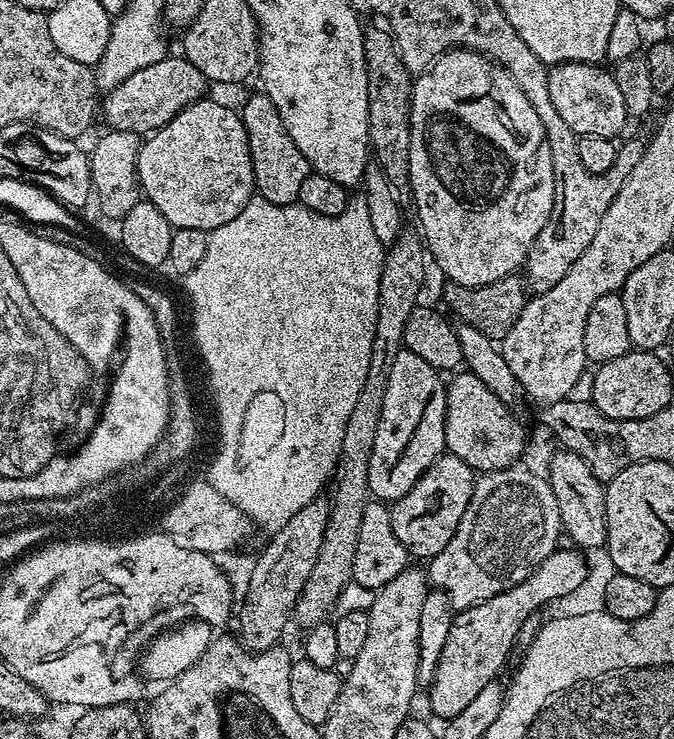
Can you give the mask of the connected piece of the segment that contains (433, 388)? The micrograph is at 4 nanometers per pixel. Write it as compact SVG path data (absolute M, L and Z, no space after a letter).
M407 350L398 354L390 367L381 417L369 460L368 491L377 501L395 502L405 496L410 486L414 486L414 482L426 474L430 465L445 455L447 393L441 373L430 366L430 362Z

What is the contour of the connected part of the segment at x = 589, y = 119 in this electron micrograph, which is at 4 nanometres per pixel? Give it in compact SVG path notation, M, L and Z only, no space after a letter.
M566 62L549 67L550 99L558 109L566 126L574 130L577 136L598 134L598 138L616 138L623 130L624 123L630 120L626 110L626 102L622 102L622 93L618 90L618 82L611 71L608 72L600 64L586 62Z

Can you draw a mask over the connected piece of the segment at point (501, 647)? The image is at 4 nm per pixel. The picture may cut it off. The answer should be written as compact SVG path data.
M572 546L564 547L557 547L550 558L543 560L525 580L518 582L518 586L453 615L446 647L442 649L442 658L438 658L436 678L427 689L428 704L434 715L441 716L441 721L452 720L478 695L482 686L497 679L516 639L521 639L524 623L535 617L539 608L546 607L551 600L574 595L587 582L585 553Z

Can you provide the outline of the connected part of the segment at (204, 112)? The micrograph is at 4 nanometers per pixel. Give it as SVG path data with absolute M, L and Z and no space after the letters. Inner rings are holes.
M211 98L186 106L186 110L178 113L169 124L151 133L141 143L136 179L141 193L151 204L158 206L158 210L162 210L162 218L166 218L173 229L193 228L209 233L213 228L226 226L230 218L238 218L256 192L254 166L250 162L250 146L246 142L246 126L240 121L239 111Z

